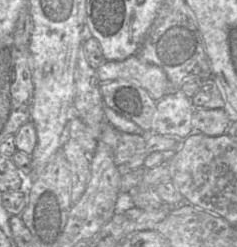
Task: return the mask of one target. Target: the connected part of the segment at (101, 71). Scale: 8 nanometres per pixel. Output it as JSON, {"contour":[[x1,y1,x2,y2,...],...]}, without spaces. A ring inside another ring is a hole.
{"contour":[[137,54,121,61,106,60,96,70,101,83,115,79,126,79,145,88,156,100,170,91,170,83,164,70,142,60]]}

